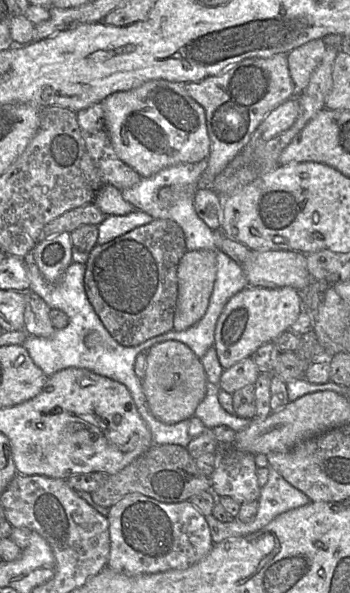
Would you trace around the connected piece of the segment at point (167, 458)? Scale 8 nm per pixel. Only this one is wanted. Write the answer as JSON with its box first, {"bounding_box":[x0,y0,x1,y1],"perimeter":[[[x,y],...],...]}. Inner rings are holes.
{"bounding_box":[91,444,211,509],"perimeter":[[[153,444],[147,451],[134,459],[122,470],[110,475],[107,482],[92,492],[91,496],[96,504],[109,509],[130,493],[139,493],[163,503],[178,503],[186,501],[204,491],[211,491],[211,479],[197,468],[195,460],[187,451],[187,447],[170,444]]]}

